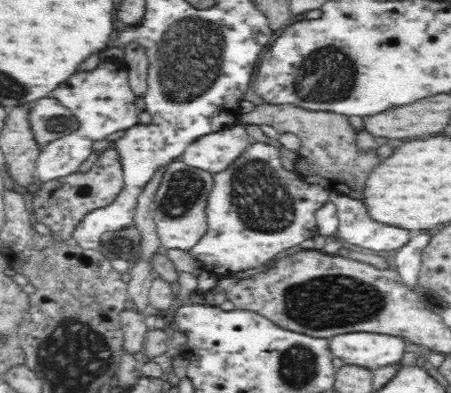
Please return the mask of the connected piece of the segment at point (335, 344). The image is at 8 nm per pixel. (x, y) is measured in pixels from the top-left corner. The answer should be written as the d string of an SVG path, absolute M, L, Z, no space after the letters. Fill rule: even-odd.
M348 332L332 336L329 349L345 365L356 365L371 371L385 367L398 367L406 356L402 337L374 332Z

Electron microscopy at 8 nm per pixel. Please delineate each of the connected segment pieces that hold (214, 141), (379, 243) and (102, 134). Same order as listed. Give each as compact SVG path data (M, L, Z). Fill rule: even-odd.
M232 125L218 132L199 136L178 157L188 166L213 175L228 168L255 140L244 125Z
M331 192L328 201L336 207L338 226L334 239L346 244L358 246L364 250L397 250L408 242L408 232L378 224L370 218L363 201L350 199L344 195Z
M102 64L94 72L78 72L76 76L72 76L72 80L52 91L51 97L73 114L76 128L70 130L66 136L57 137L56 140L40 146L34 164L35 178L42 183L78 173L80 164L93 152L94 140L102 140L118 130L126 131L138 124L139 115L134 105L136 97L130 91L126 69L122 64Z

